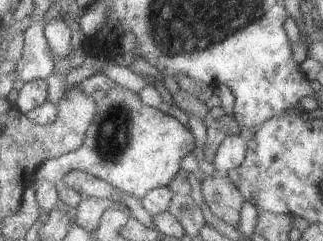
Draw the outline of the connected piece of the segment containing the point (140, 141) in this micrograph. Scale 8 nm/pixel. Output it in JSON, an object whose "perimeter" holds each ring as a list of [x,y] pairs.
{"perimeter":[[[98,72],[79,83],[80,88],[92,96],[98,104],[94,123],[89,127],[84,146],[69,154],[44,162],[37,171],[36,179],[47,179],[61,183],[64,176],[73,169],[83,169],[103,179],[127,195],[143,200],[154,188],[169,185],[181,172],[181,160],[195,150],[195,136],[188,126],[183,126],[177,118],[165,113],[161,107],[153,108],[141,100],[135,88],[118,84],[103,72]]]}

